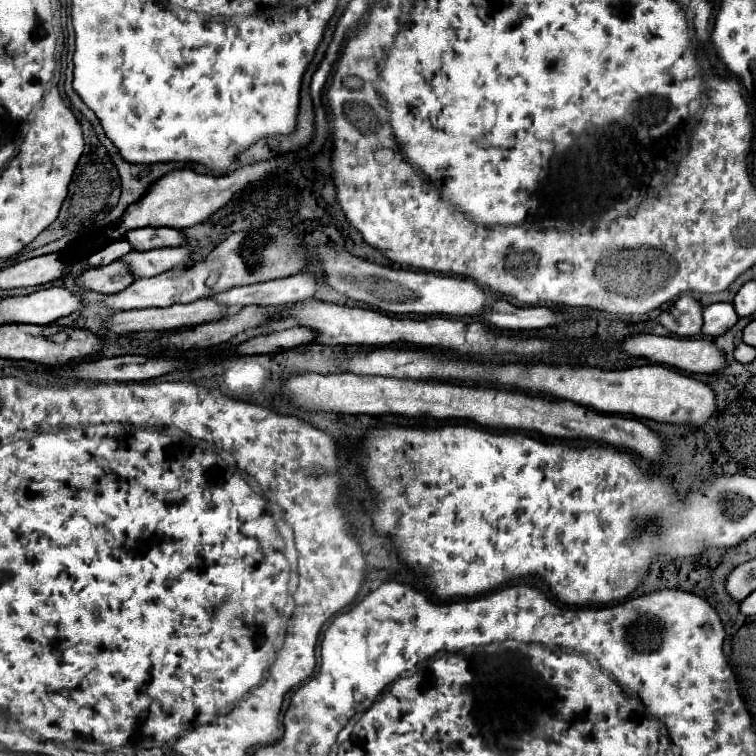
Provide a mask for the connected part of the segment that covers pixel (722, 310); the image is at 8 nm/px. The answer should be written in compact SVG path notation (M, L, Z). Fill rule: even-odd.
M714 303L714 305L708 305L708 307L704 307L702 315L704 315L702 333L710 335L710 337L724 335L738 321L738 315L736 315L732 303Z

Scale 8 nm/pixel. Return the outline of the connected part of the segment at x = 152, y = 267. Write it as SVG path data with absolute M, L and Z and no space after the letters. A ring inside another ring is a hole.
M180 245L180 247L168 247L168 249L152 249L152 251L130 251L120 257L120 261L128 263L130 273L140 279L140 277L154 277L160 275L176 265L188 263L190 261L190 247Z

